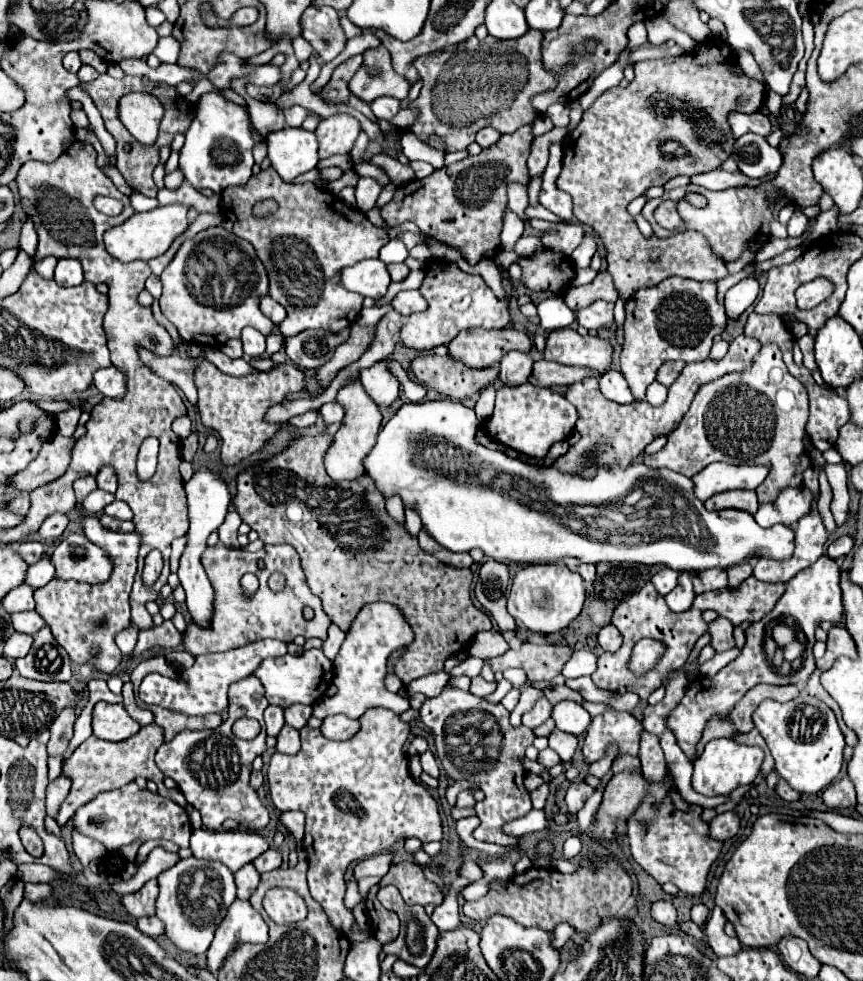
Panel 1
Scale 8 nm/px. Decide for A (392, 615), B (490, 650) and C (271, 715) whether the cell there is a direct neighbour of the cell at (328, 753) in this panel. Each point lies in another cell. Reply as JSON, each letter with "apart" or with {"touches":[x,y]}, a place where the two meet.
{"A":{"touches":[380,707]},"B":"apart","C":"apart"}

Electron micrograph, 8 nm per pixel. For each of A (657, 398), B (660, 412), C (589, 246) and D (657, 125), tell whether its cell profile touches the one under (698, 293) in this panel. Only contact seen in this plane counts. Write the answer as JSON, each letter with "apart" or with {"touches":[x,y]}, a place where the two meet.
{"A":{"touches":[646,389]},"B":{"touches":[697,360]},"C":"apart","D":{"touches":[669,277]}}

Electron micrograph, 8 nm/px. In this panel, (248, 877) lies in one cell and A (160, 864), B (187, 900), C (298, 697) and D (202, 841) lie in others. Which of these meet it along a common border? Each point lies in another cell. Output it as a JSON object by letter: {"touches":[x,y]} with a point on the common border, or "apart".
{"A":"apart","B":{"touches":[235,886]},"C":"apart","D":{"touches":[242,866]}}

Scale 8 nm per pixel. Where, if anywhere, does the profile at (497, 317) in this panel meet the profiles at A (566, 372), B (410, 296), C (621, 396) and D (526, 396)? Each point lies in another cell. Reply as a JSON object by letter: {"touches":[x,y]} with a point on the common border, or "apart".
{"A":"apart","B":{"touches":[422,310]},"C":"apart","D":"apart"}

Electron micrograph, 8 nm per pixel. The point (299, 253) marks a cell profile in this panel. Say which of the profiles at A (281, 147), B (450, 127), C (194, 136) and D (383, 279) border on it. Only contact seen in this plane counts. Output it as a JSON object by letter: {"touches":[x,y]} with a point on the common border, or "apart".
{"A":{"touches":[280,176]},"B":"apart","C":{"touches":[235,184]},"D":{"touches":[348,266]}}

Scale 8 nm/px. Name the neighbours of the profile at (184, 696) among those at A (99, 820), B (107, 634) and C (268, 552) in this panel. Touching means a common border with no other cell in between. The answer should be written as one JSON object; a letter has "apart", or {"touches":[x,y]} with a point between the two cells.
{"A":"apart","B":"apart","C":{"touches":[241,645]}}

